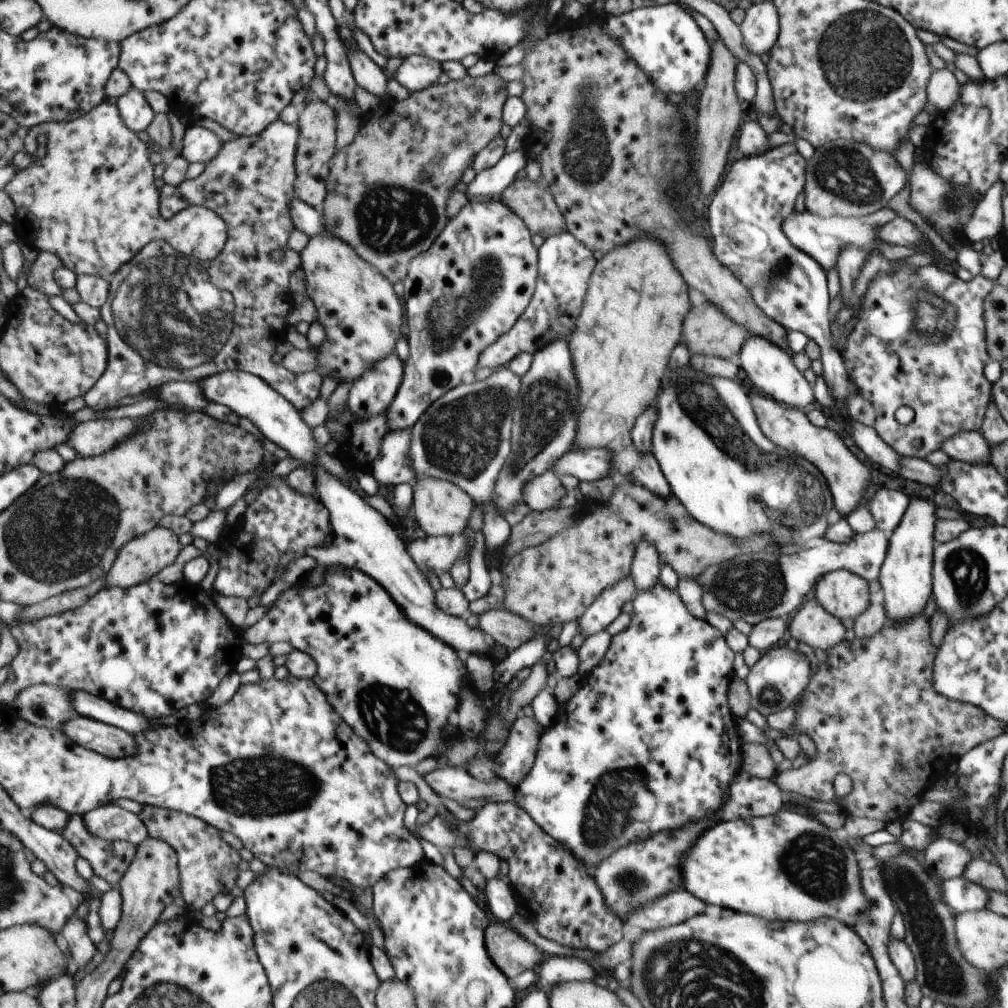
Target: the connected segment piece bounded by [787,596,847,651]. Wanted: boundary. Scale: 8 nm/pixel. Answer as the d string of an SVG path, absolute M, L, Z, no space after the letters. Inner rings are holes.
M814 596L809 598L787 625L788 636L816 650L828 650L842 643L846 628L838 617L826 612Z

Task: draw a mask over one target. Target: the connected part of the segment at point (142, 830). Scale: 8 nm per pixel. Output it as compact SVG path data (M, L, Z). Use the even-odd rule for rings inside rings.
M116 803L90 811L84 818L88 830L100 838L130 841L140 845L151 837L148 825L139 814L117 806Z

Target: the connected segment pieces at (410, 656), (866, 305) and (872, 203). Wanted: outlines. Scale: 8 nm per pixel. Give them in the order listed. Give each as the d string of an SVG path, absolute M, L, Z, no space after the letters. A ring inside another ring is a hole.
M356 569L332 570L325 577L325 584L319 588L288 588L261 620L246 628L246 642L272 644L283 640L316 658L319 669L315 680L320 688L324 688L336 710L367 741L372 752L392 768L416 767L416 762L426 756L446 750L440 730L458 704L458 692L466 678L464 662L447 642L414 624L379 581L367 573Z
M885 265L868 284L868 288L864 294L864 301L858 314L854 316L853 321L848 327L848 333L844 339L842 358L847 368L849 377L856 388L856 391L868 400L874 406L876 419L874 422L874 430L878 436L891 446L898 454L906 458L925 459L928 455L936 450L942 450L944 443L950 440L952 436L959 435L960 432L982 432L983 424L987 418L987 412L991 408L992 398L990 398L990 388L994 388L994 384L990 384L984 378L984 364L988 360L986 354L986 344L984 344L984 297L990 294L994 288L995 282L984 278L982 275L976 275L970 281L963 281L958 278L955 272L940 270L936 266L925 266L921 268L899 266L898 270L890 270ZM902 406L908 406L915 412L914 419L906 426L900 424L895 416L896 410ZM916 440L921 440L920 448L914 446Z
M840 138L823 144L822 147L815 148L814 155L809 160L807 191L804 192L805 208L808 212L818 216L858 218L874 214L883 208L890 209L891 199L892 204L896 204L896 196L900 196L900 192L904 192L904 188L908 188L908 168L904 168L904 164L900 164L900 156L874 150L872 146L860 144L854 140Z

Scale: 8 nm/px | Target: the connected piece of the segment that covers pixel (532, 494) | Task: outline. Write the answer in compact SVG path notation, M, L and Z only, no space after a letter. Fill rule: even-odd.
M552 470L542 476L536 476L531 483L524 488L524 503L532 511L547 511L558 508L567 495L566 485Z

